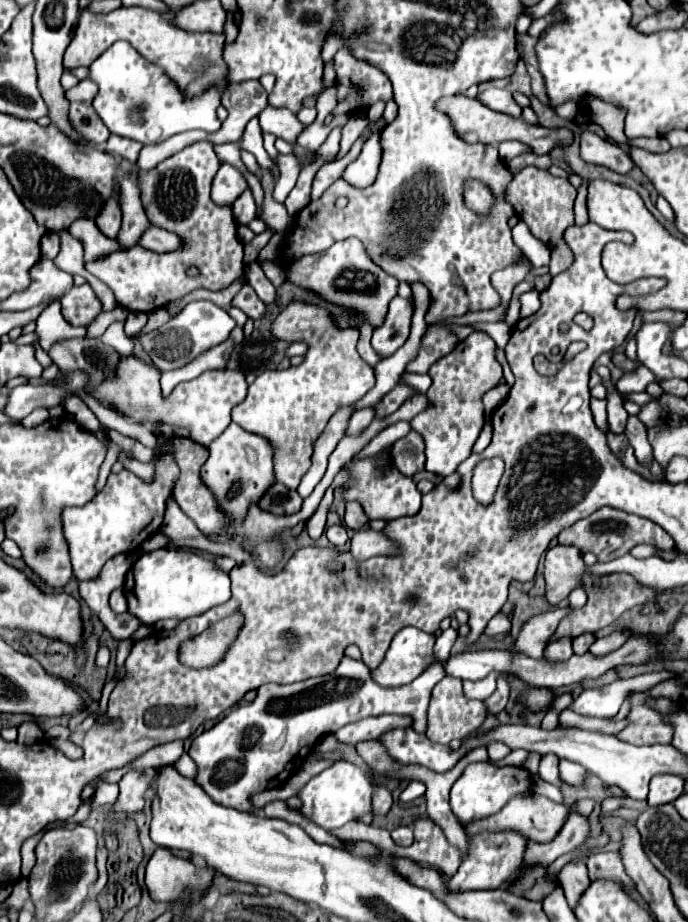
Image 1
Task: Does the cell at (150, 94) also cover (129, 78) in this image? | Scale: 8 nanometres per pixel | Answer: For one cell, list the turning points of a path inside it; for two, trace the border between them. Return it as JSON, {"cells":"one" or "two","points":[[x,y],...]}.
{"cells":"one","points":[[138,90]]}

